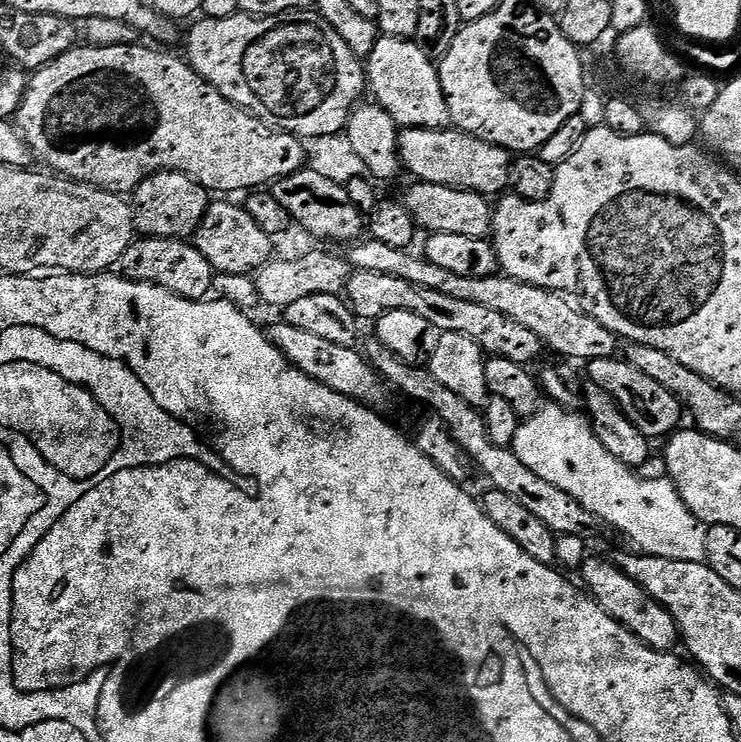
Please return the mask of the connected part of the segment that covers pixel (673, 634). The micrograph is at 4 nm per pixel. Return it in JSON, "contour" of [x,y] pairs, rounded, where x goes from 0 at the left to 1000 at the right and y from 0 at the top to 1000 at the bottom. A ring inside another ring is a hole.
{"contour":[[[804,747],[795,748],[780,768],[780,776],[788,780],[787,791],[792,802],[810,814],[812,822],[818,822],[818,827],[827,830],[841,846],[852,849],[872,871],[889,879],[907,879],[911,868],[919,867],[918,848],[901,821],[895,819],[860,782],[845,779],[842,770],[825,753],[814,755]]]}

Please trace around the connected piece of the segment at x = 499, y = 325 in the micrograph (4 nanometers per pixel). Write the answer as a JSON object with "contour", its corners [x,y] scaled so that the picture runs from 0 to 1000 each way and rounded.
{"contour":[[[505,364],[476,365],[468,383],[467,403],[470,414],[487,433],[506,434],[517,420],[526,418],[553,418],[553,423],[575,429],[575,434],[580,434],[580,439],[594,449],[629,450],[629,456],[640,456],[640,461],[645,461],[645,466],[660,481],[676,480],[688,482],[688,488],[718,493],[737,474],[726,450],[694,434],[694,429],[683,429],[683,423],[660,418],[657,412],[607,402],[607,396],[591,396],[591,391],[575,391],[575,385],[559,385],[559,380],[543,380],[543,375],[532,375],[526,369],[510,369]]]}

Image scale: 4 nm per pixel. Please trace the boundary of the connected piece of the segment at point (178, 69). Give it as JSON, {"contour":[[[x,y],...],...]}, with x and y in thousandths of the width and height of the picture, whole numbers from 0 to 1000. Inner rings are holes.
{"contour":[[[185,57],[175,61],[151,61],[142,65],[123,62],[104,62],[89,73],[84,73],[73,84],[47,93],[42,98],[38,117],[32,121],[32,131],[27,139],[19,162],[24,177],[32,185],[43,209],[54,216],[72,233],[94,243],[107,243],[111,248],[124,248],[128,253],[142,253],[146,259],[158,261],[177,261],[197,239],[211,232],[248,232],[262,245],[279,253],[286,261],[310,261],[305,259],[333,260],[336,256],[351,256],[366,251],[374,243],[386,240],[391,235],[405,230],[413,221],[412,190],[406,185],[382,178],[378,173],[366,173],[355,167],[332,146],[321,144],[316,137],[306,135],[287,113],[278,111],[254,85],[252,80],[231,75],[227,70],[215,70],[211,65],[193,65],[193,58]]]}

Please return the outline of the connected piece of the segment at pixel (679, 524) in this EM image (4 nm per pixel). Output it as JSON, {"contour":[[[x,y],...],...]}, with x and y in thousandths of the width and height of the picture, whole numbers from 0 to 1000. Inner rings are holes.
{"contour":[[[740,542],[703,570],[690,601],[702,621],[715,628],[715,633],[721,633],[726,644],[737,644],[737,650],[753,655],[753,660],[764,660],[769,671],[791,682],[791,687],[796,687],[796,693],[802,693],[819,710],[822,706],[823,710],[833,712],[839,721],[849,722],[860,733],[854,735],[868,748],[904,752],[915,757],[951,759],[955,712],[920,677],[910,650],[896,639],[891,639],[887,647],[868,647],[866,643],[858,642],[864,639],[834,617],[829,617],[829,612],[823,612],[818,601],[807,596],[807,590],[799,582],[798,570],[784,557],[783,562],[780,557],[767,554],[772,553],[749,542]]]}

